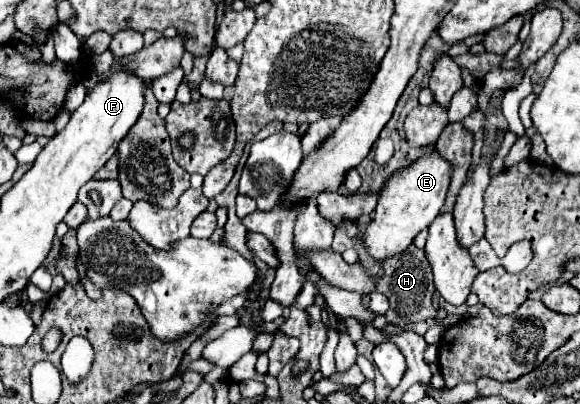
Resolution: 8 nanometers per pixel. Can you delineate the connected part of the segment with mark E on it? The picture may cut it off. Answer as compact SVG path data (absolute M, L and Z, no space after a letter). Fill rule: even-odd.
M433 150L413 160L411 164L397 168L385 180L381 196L379 196L379 204L370 214L373 220L363 234L371 256L375 256L381 262L389 256L395 256L407 250L413 238L435 220L441 206L445 204L445 194L449 190L451 172L453 172L451 162L445 160L437 150Z

